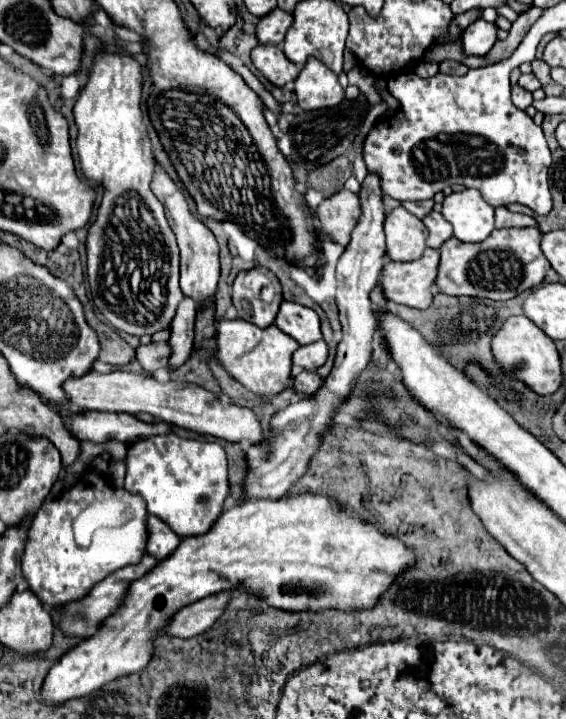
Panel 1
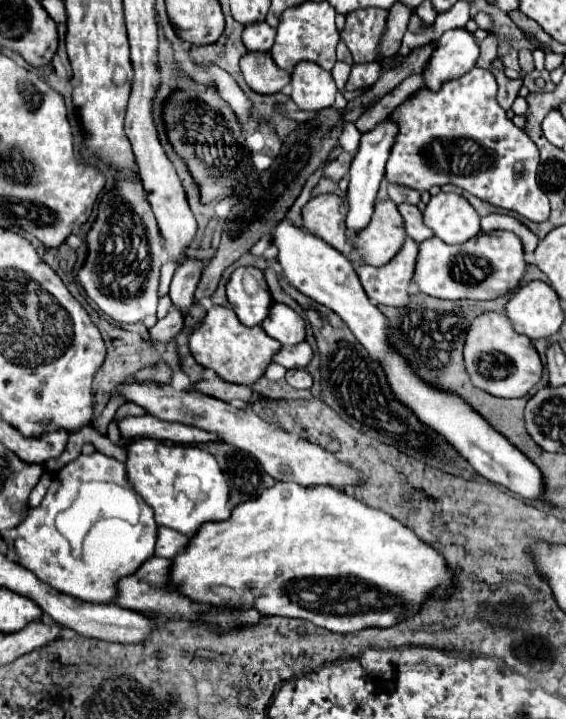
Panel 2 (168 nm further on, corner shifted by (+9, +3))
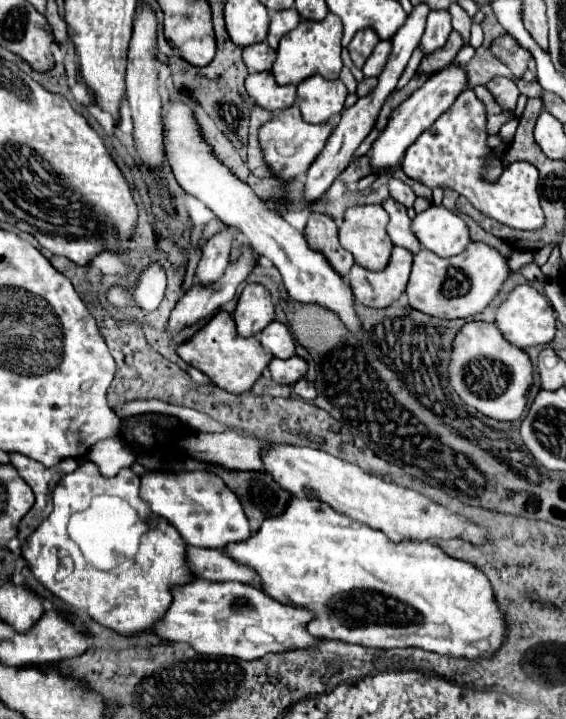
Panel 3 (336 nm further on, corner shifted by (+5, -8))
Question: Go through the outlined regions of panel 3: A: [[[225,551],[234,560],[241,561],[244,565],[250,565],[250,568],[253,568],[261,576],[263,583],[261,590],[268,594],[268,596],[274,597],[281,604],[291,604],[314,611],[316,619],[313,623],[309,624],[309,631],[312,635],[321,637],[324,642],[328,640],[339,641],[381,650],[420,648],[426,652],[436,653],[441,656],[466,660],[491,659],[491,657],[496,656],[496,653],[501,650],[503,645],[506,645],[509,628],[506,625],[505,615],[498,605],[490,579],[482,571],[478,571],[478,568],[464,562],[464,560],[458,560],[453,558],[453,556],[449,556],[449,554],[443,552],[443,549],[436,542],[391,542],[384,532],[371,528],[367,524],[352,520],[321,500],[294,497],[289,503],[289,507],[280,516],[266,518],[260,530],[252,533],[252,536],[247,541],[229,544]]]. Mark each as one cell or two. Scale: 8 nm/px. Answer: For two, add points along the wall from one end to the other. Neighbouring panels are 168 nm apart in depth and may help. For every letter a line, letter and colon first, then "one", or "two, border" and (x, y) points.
A: one

